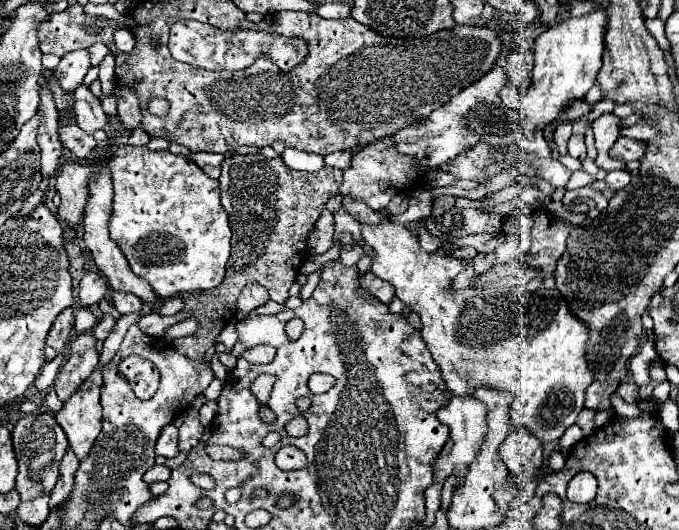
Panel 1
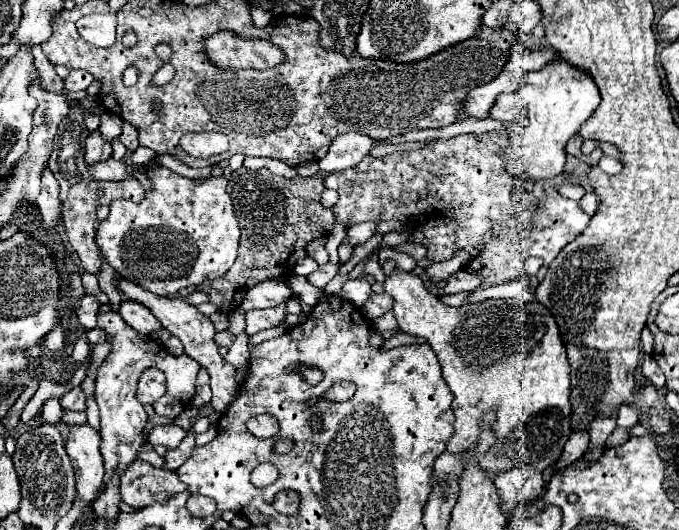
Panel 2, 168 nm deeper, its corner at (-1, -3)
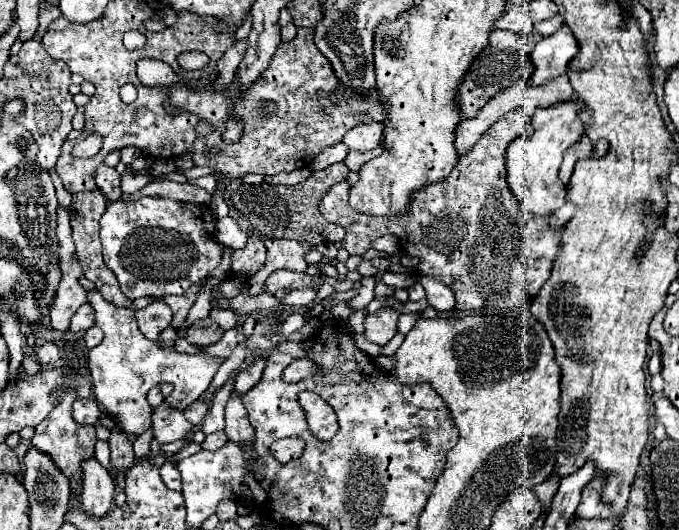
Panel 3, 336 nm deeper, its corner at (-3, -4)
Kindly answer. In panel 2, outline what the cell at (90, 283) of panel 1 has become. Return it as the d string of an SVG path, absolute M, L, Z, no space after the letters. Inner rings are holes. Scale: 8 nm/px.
M83 296L79 300L79 306L75 310L77 314L77 320L81 326L85 326L87 330L89 328L95 328L97 326L97 312L99 312L99 300L95 296Z

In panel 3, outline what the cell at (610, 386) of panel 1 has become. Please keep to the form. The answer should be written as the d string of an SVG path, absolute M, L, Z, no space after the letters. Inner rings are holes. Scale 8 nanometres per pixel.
M553 473L545 483L539 483L539 485L535 485L535 487L533 487L533 489L535 489L535 493L537 493L537 497L541 497L541 505L543 505L543 509L549 509L551 499L553 499L553 495L557 493L559 481L561 481L561 475Z

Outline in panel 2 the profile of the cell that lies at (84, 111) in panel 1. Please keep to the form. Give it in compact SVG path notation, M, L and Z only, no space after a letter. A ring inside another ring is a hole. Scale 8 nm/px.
M99 130L91 132L87 138L87 146L85 146L85 164L89 168L89 164L93 162L101 162L101 160L109 160L111 158L111 144L105 142L99 134Z

